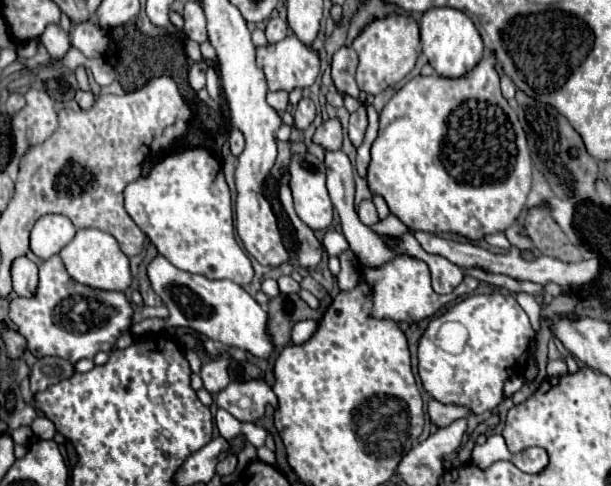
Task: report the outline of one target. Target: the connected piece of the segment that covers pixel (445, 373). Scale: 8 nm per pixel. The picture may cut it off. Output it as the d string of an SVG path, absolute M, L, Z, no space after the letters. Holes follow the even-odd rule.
M509 293L469 295L441 317L429 321L425 333L419 339L419 377L423 389L443 405L467 407L473 415L495 409L503 401L503 383L523 373L527 357L535 345L535 331L527 313ZM446 323L460 323L467 330L467 342L463 353L451 355L435 345L439 327Z

